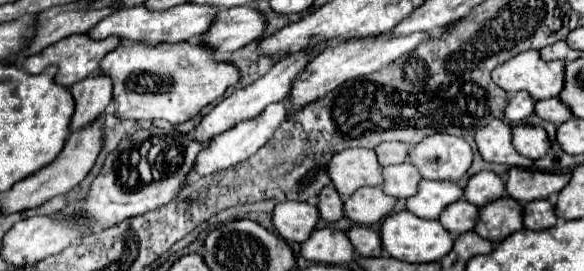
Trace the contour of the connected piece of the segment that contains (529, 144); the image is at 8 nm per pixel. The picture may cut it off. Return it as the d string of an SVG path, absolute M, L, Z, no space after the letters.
M519 124L513 128L513 144L521 156L527 156L531 160L543 158L551 148L547 132L541 126L527 124Z

